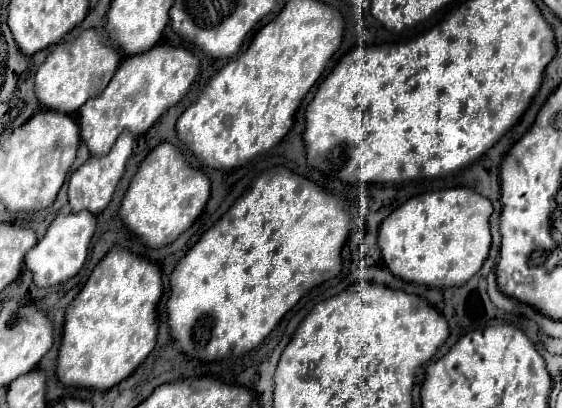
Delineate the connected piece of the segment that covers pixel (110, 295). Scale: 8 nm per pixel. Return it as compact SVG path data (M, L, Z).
M112 246L66 310L56 376L66 386L110 390L126 380L156 346L156 304L162 298L162 272L156 262L128 248Z

